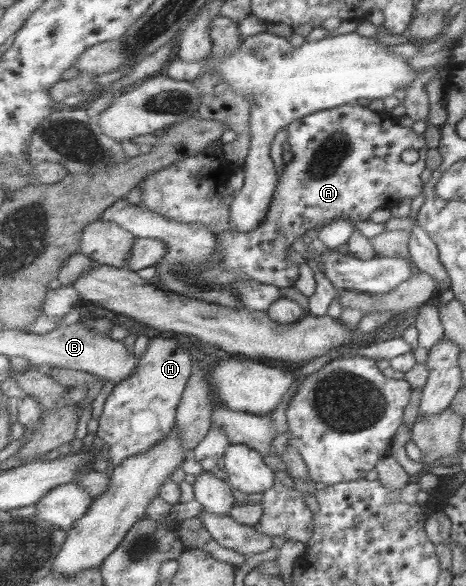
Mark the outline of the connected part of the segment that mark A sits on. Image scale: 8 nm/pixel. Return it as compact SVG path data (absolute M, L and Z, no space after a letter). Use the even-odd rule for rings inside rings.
M366 102L344 104L342 107L316 112L296 120L296 123L289 127L289 142L294 159L282 174L268 220L252 233L229 233L220 236L220 247L214 260L214 264L220 263L228 271L238 271L242 275L250 276L250 280L276 285L283 289L296 286L296 282L300 280L300 268L296 262L290 260L288 247L300 236L303 238L308 230L316 228L317 223L334 219L368 221L379 208L392 209L402 201L402 198L417 198L422 192L420 174L426 168L428 152L422 134L396 124L389 114L368 108ZM408 149L414 149L420 154L415 163L408 164L402 161L400 156Z

